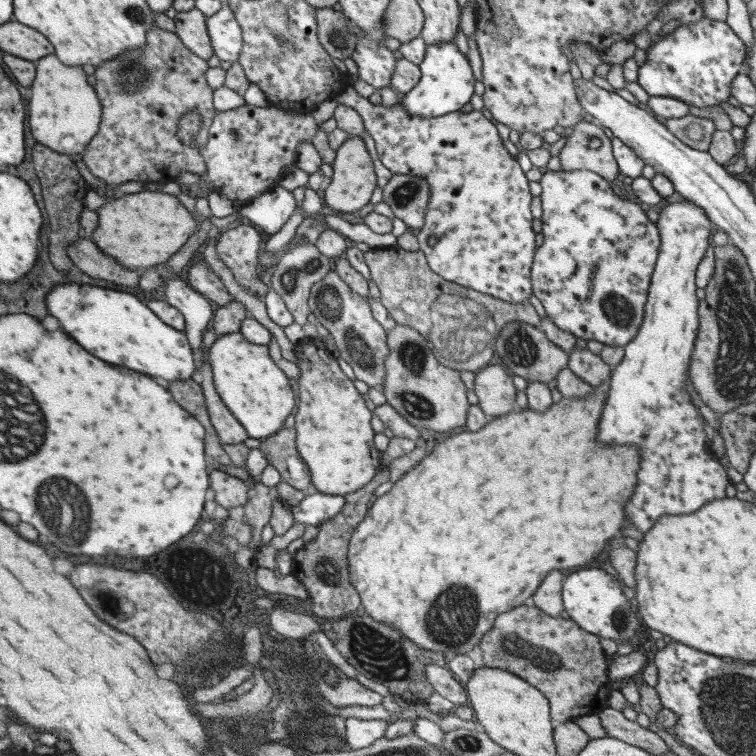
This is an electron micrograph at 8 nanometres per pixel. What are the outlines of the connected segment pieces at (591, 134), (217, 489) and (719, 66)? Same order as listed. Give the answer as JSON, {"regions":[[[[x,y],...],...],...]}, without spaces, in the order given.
{"regions":[[[[583,120],[569,128],[565,145],[557,156],[561,169],[567,172],[589,170],[612,181],[618,174],[618,166],[610,140],[602,129],[594,121],[587,123]]],[[[213,469],[208,475],[208,484],[215,494],[215,503],[227,511],[246,504],[250,484],[238,480],[231,474]]],[[[704,17],[695,23],[681,25],[665,37],[653,37],[653,44],[645,52],[644,63],[637,68],[637,84],[649,98],[677,99],[689,106],[715,106],[727,101],[730,84],[737,73],[741,72],[744,62],[745,44],[724,21]]]]}

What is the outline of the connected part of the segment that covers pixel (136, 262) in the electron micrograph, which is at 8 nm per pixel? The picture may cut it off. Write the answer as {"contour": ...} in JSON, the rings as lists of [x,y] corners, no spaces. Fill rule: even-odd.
{"contour":[[[137,192],[125,194],[95,211],[98,216],[97,227],[90,239],[97,244],[103,254],[109,254],[127,270],[149,268],[166,262],[173,256],[187,238],[196,232],[195,220],[191,214],[177,202],[175,196],[163,192]]]}

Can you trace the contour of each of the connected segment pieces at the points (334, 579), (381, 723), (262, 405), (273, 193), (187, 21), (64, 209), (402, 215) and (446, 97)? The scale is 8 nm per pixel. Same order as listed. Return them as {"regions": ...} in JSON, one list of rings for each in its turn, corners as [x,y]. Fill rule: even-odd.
{"regions":[[[[380,467],[375,477],[359,491],[343,495],[345,504],[336,516],[318,525],[317,536],[308,544],[299,548],[292,556],[290,575],[298,580],[307,591],[308,600],[312,602],[312,616],[319,620],[343,618],[354,614],[359,606],[357,592],[348,581],[348,562],[346,559],[347,544],[355,526],[367,513],[368,506],[375,499],[375,489],[384,482],[388,482],[389,474],[385,467]]],[[[353,716],[344,718],[347,748],[361,750],[374,740],[384,736],[388,722],[386,720],[357,720]]],[[[237,332],[218,336],[208,348],[208,363],[211,367],[214,389],[229,412],[243,426],[249,438],[267,438],[283,427],[283,420],[293,408],[293,392],[285,374],[273,363],[267,353],[267,345],[251,344]]],[[[277,184],[236,209],[253,226],[259,226],[265,234],[272,235],[289,220],[295,206],[291,191]]],[[[195,8],[187,12],[175,14],[173,20],[175,36],[188,48],[192,54],[199,59],[207,61],[213,54],[211,43],[209,41],[206,26],[205,15],[200,14]]],[[[37,144],[31,150],[31,162],[35,168],[35,174],[41,182],[41,196],[43,196],[44,206],[47,213],[47,218],[51,222],[48,236],[48,257],[51,266],[55,266],[56,270],[61,270],[63,274],[66,268],[71,265],[69,258],[66,256],[66,248],[80,238],[77,235],[79,228],[78,220],[81,210],[83,210],[83,196],[88,191],[88,184],[79,174],[75,163],[63,154],[51,152],[49,148]]],[[[392,174],[382,188],[381,200],[407,227],[421,228],[429,197],[430,188],[425,180],[418,176]]],[[[455,43],[426,44],[425,54],[418,65],[420,79],[397,104],[405,114],[433,118],[459,111],[471,98],[474,76],[466,56],[461,54]]]]}

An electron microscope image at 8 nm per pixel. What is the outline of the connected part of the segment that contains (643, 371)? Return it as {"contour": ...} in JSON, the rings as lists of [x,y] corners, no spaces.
{"contour":[[[690,200],[666,205],[658,215],[655,224],[660,245],[650,277],[643,320],[631,342],[623,346],[624,355],[619,364],[610,371],[609,387],[599,417],[599,432],[595,436],[599,444],[635,444],[639,448],[637,486],[631,500],[627,500],[624,524],[632,524],[643,535],[649,532],[660,516],[689,514],[699,511],[699,507],[713,500],[723,499],[729,483],[723,467],[707,444],[703,433],[704,420],[685,391],[688,364],[698,329],[697,307],[700,304],[695,297],[694,272],[709,245],[712,222],[704,210]]]}

